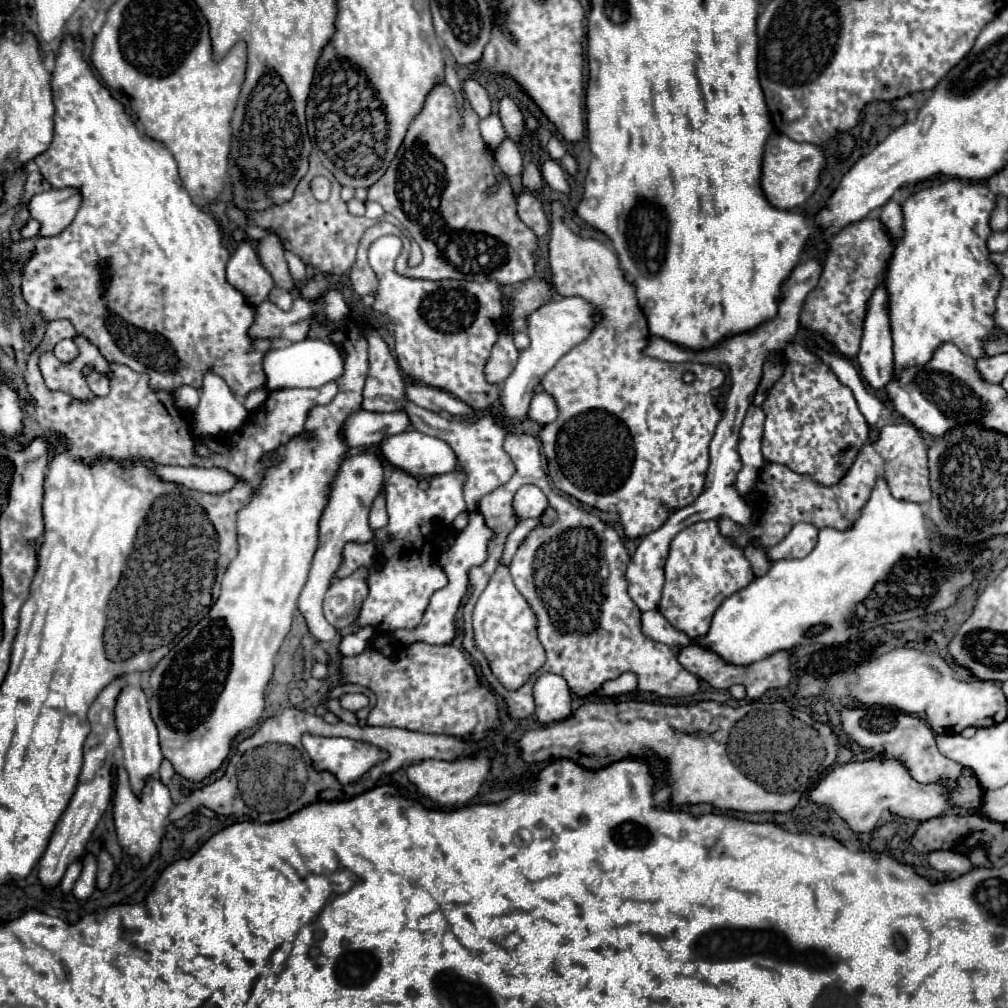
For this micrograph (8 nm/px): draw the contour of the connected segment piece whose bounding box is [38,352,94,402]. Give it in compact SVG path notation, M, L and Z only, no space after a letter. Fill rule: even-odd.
M42 352L38 366L40 366L44 382L50 390L70 392L70 396L74 396L74 400L82 400L82 402L94 398L84 376L80 374L80 368L76 366L76 362L72 362L70 366L64 366L52 352Z

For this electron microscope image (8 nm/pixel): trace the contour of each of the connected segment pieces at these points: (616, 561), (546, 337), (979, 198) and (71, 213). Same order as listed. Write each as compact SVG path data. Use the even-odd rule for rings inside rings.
M508 434L504 440L504 450L510 454L516 466L516 474L504 486L498 486L494 492L486 494L478 506L488 526L496 530L496 538L490 542L490 554L486 564L470 570L472 592L468 604L464 606L464 648L474 660L476 644L470 616L476 604L476 596L482 594L490 576L494 574L494 568L498 568L500 564L506 536L516 528L518 522L522 522L522 518L514 514L512 506L516 490L524 484L538 486L548 496L548 504L558 512L558 520L554 526L538 526L526 536L524 544L518 548L510 564L516 588L530 602L532 610L538 616L538 638L542 640L542 646L546 650L546 664L522 688L518 688L518 692L509 692L490 672L488 660L476 660L491 689L504 698L508 714L512 718L526 718L534 712L532 686L536 678L544 672L560 674L568 682L570 690L582 698L596 692L604 680L618 678L624 672L636 674L640 692L652 692L656 696L666 698L696 694L698 678L678 664L678 658L672 648L646 638L640 630L640 608L630 600L628 584L624 578L630 556L622 544L622 538L602 520L572 506L566 496L550 488L540 462L540 442L534 436Z
M562 298L562 300L550 300L542 304L538 310L534 310L526 318L526 334L530 336L530 346L520 352L519 362L514 372L509 376L502 392L500 392L500 412L496 414L502 422L518 422L526 418L526 412L530 408L530 400L534 396L536 386L540 384L542 376L576 344L580 344L594 324L598 322L598 316L592 314L592 308L582 298Z
M961 179L920 190L902 204L904 236L896 244L886 276L896 376L904 368L928 364L944 342L952 342L966 356L980 360L986 356L986 342L1002 334L994 324L1002 272L990 260L986 246L994 208L996 194L986 184Z
M74 188L64 190L48 190L42 194L36 194L30 204L28 212L32 220L40 222L40 234L42 238L58 236L76 216L76 210L80 206L80 194Z

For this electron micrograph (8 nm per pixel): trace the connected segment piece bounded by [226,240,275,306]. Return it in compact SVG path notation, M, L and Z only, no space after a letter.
M242 240L238 244L228 262L226 278L254 306L264 302L275 286L272 276L260 264L256 256L256 242L252 240Z

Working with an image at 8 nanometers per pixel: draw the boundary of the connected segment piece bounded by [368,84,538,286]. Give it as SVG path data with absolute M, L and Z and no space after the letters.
M438 84L428 94L422 112L410 124L408 134L388 172L368 188L368 202L378 202L388 214L396 216L422 250L422 264L396 270L398 274L422 280L496 280L508 286L526 282L536 274L538 238L518 218L516 198L508 180L496 194L486 196L486 188L492 186L496 178L492 174L492 152L480 138L478 122L480 118L468 106L468 102L464 102L464 114L458 114L454 92L446 84Z

